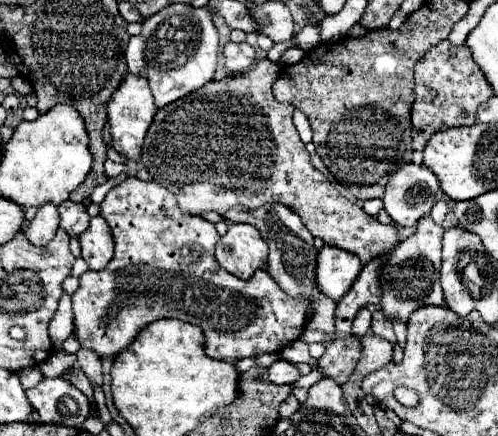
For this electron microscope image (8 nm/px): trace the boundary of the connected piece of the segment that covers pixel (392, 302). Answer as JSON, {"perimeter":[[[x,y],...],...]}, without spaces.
{"perimeter":[[[430,217],[420,219],[416,233],[400,241],[380,269],[380,309],[388,319],[396,323],[406,323],[408,317],[424,305],[444,305],[444,293],[440,287],[440,261],[442,261],[442,233],[444,229],[436,225]]]}

